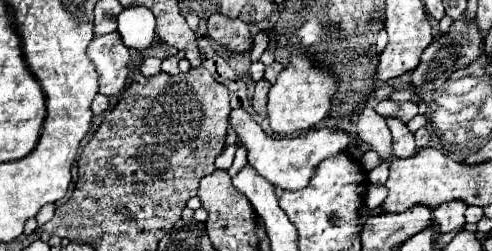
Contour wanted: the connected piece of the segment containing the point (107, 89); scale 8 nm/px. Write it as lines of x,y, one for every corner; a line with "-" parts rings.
111,32
105,36
93,36
87,48
89,60
97,68
99,76
99,92
105,96
119,94
127,80
129,68
129,48
123,44
119,32

